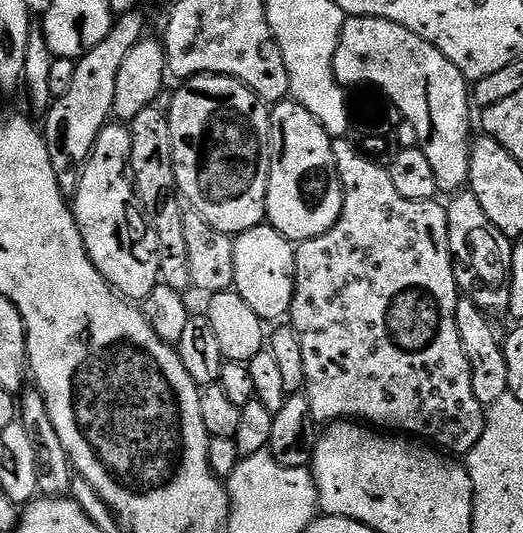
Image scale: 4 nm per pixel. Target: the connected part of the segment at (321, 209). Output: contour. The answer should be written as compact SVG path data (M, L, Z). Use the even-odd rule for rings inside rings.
M298 101L276 102L269 109L268 224L287 240L300 243L331 231L342 211L343 191L328 131Z

